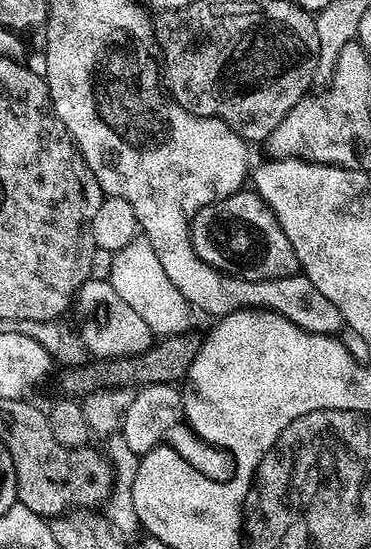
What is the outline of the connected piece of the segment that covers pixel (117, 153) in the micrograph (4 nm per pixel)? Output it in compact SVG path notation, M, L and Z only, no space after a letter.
M143 77L143 81L113 81L111 93L103 93L99 97L99 109L101 119L93 127L75 127L71 133L79 154L85 159L85 163L93 171L93 175L99 180L107 197L116 197L129 203L139 220L142 236L153 247L157 259L161 259L161 267L165 267L165 275L181 291L181 295L187 300L192 310L208 313L211 319L227 316L228 313L236 313L238 309L265 309L269 313L276 313L285 319L289 319L298 329L304 329L310 333L325 333L335 335L344 328L343 316L309 279L302 275L286 277L285 279L269 279L268 281L245 281L241 277L222 273L219 269L206 265L193 251L191 246L191 221L195 213L201 207L209 203L219 201L240 192L244 188L243 180L248 180L249 165L247 169L248 142L238 137L230 125L218 121L215 117L198 117L189 111L185 111L185 117L165 115L165 105L159 97L161 85L151 81L151 77Z

